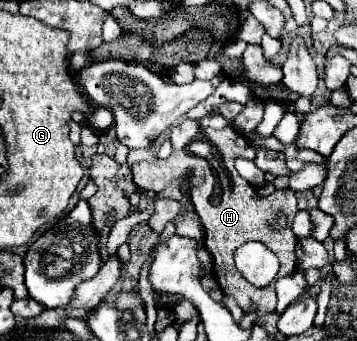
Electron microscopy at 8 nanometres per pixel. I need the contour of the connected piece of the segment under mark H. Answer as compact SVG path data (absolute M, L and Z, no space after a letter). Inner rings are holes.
M242 134L234 136L234 156L230 156L230 152L218 152L218 156L210 156L210 160L208 160L210 168L214 168L216 180L218 180L218 176L226 176L226 184L230 184L230 188L226 188L226 192L222 192L222 188L218 188L218 186L214 186L214 190L190 190L190 196L192 196L192 202L194 202L196 212L200 216L200 222L204 226L204 244L214 256L214 274L216 274L216 280L218 280L222 292L226 296L234 298L244 312L254 312L256 320L260 320L262 316L272 314L274 308L276 308L274 284L268 284L264 288L256 288L248 280L244 280L242 274L236 270L234 252L248 240L258 240L278 256L278 260L280 260L278 278L294 274L294 270L296 270L295 247L297 236L293 233L291 225L298 207L297 198L293 191L289 189L276 190L268 197L260 198L256 194L256 188L238 174L238 170L234 168L236 158L252 160L254 154L256 154L256 150L250 146L250 142ZM226 156L230 156L230 160L226 160ZM234 176L238 176L238 188L234 188ZM278 211L286 214L287 225L280 232L272 232L268 222L272 222L272 218ZM248 230L254 230L254 232L248 232Z

